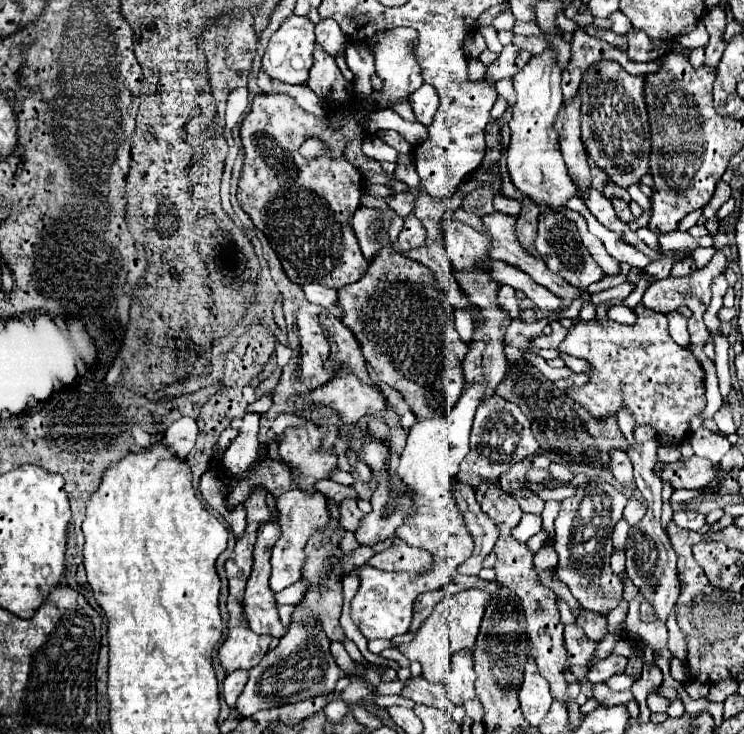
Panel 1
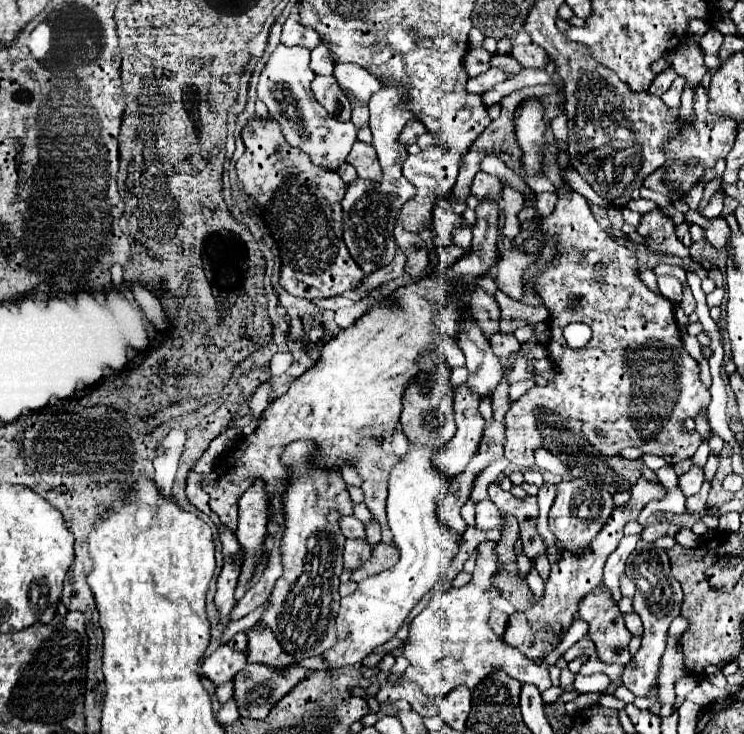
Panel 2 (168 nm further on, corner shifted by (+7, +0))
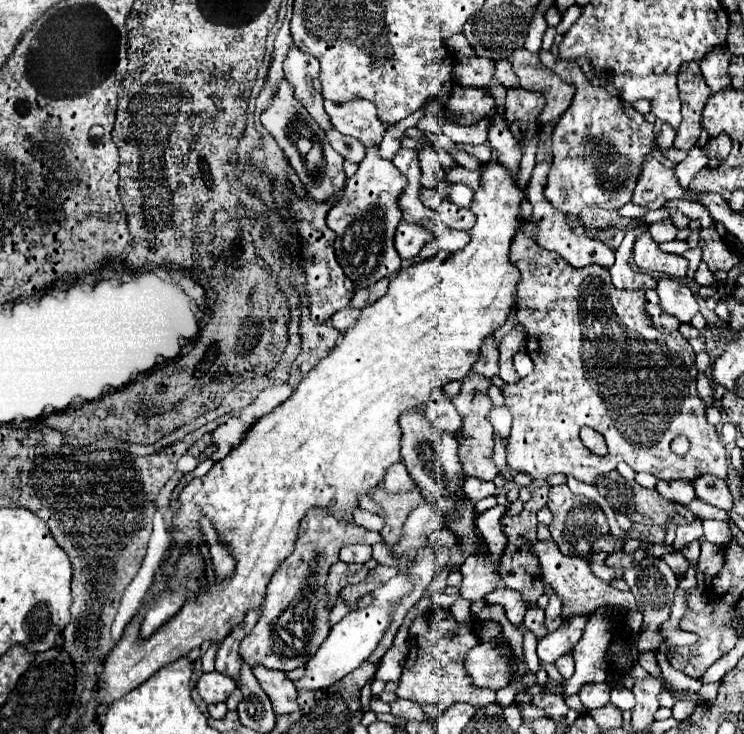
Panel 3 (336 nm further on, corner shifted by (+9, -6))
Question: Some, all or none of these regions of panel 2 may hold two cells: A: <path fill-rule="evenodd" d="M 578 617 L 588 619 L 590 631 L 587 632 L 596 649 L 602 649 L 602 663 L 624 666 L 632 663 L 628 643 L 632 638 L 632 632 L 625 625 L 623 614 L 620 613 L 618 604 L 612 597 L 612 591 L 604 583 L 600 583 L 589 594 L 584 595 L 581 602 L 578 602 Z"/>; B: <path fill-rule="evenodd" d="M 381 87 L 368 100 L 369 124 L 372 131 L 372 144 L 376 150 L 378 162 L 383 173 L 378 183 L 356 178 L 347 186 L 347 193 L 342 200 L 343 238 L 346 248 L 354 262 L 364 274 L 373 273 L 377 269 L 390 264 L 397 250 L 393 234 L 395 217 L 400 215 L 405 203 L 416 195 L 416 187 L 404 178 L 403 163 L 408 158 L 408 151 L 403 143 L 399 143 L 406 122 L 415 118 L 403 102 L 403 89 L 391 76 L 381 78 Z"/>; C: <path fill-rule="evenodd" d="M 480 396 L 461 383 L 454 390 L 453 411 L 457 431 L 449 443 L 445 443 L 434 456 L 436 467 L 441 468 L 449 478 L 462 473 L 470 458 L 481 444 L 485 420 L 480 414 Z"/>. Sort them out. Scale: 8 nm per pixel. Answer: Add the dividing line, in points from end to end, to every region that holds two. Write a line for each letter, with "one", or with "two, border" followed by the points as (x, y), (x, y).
A: one
B: one
C: one

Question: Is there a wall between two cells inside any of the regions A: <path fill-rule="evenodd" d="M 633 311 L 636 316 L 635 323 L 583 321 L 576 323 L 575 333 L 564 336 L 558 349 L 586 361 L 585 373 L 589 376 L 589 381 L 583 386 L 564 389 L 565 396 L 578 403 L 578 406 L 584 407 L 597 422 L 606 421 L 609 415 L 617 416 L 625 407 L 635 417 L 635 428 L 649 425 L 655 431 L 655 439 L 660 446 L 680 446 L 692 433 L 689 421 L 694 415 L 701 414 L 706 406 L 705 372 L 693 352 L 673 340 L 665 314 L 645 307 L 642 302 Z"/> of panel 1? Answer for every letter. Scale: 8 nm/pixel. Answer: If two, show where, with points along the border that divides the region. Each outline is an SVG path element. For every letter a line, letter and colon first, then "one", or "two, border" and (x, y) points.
A: one

